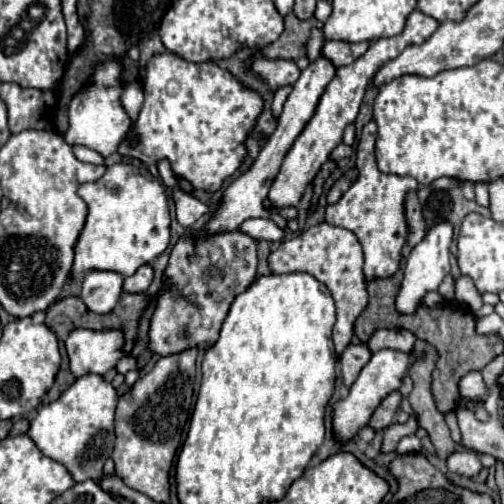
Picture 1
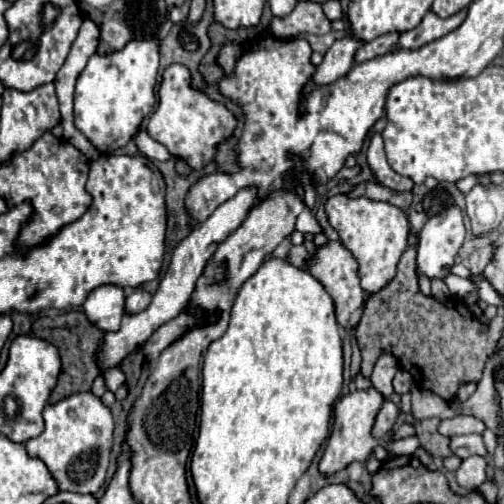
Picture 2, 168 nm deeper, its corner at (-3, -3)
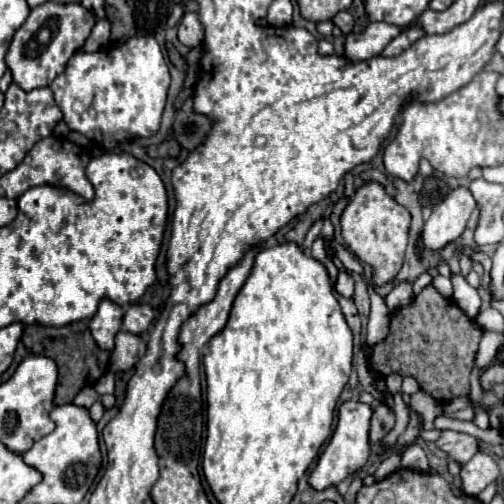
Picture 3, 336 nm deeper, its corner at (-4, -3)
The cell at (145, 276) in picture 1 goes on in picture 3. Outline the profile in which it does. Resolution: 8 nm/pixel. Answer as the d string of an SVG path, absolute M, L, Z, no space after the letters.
M132 303L132 305L128 305L128 309L124 313L122 331L134 333L134 335L146 335L154 317L156 317L154 309L148 303Z

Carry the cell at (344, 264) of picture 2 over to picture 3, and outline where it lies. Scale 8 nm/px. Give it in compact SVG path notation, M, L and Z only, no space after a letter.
M338 273L338 279L336 279L336 283L334 283L334 289L342 295L342 297L348 297L348 299L352 299L352 295L354 295L354 279L350 277L350 273Z

